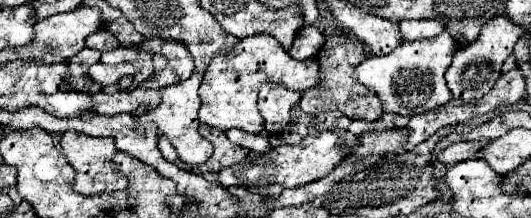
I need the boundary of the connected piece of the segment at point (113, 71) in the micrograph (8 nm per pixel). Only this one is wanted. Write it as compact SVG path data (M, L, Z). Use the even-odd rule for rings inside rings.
M95 63L89 73L91 73L93 81L97 81L99 85L113 85L113 83L117 83L121 77L135 75L137 71L139 71L139 65L135 65L135 63L121 63L121 65Z

